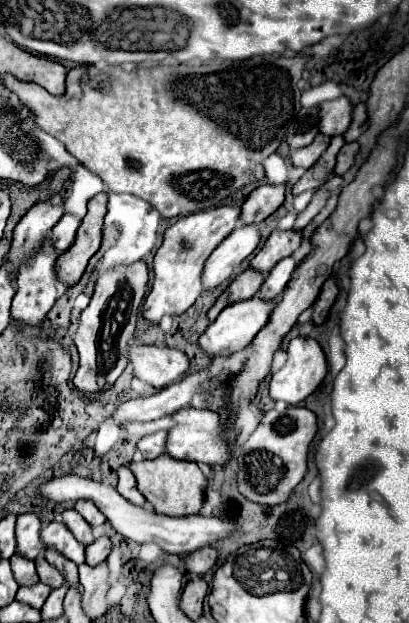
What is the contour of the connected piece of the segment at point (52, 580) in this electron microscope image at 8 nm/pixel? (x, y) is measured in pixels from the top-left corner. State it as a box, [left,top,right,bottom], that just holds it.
[35,556,63,588]

